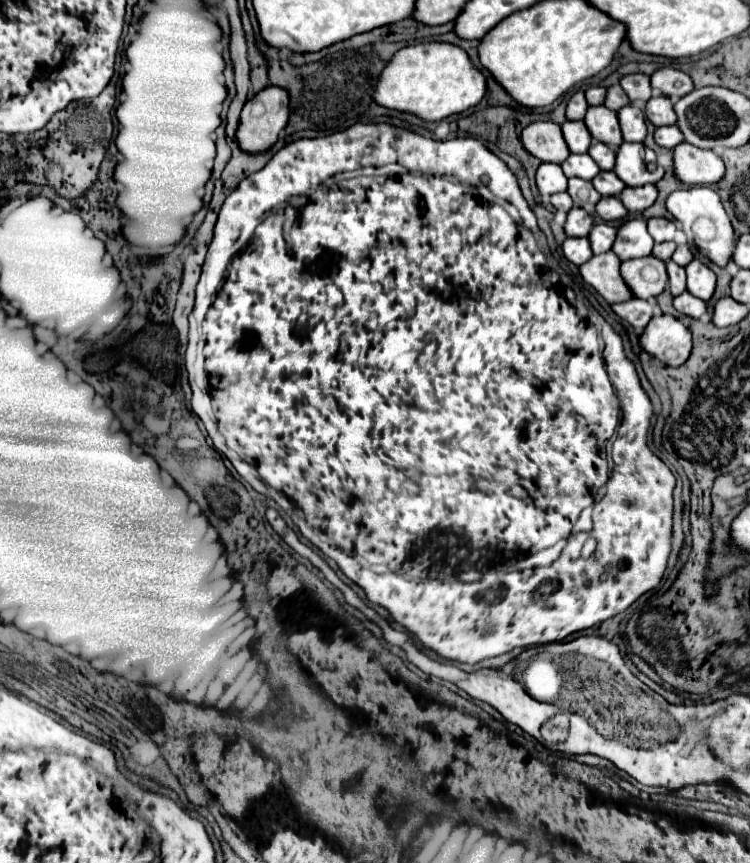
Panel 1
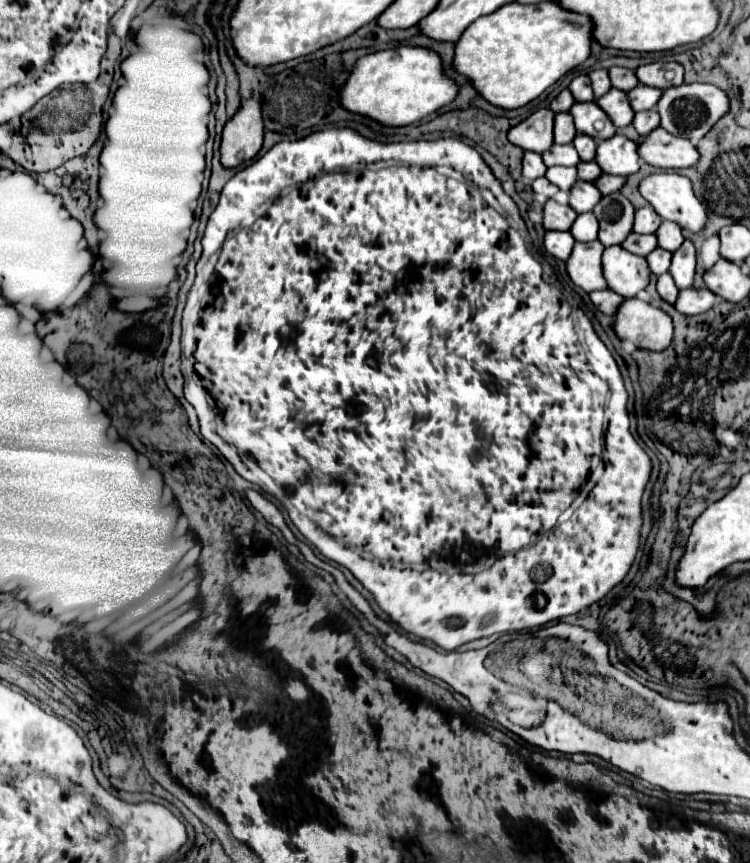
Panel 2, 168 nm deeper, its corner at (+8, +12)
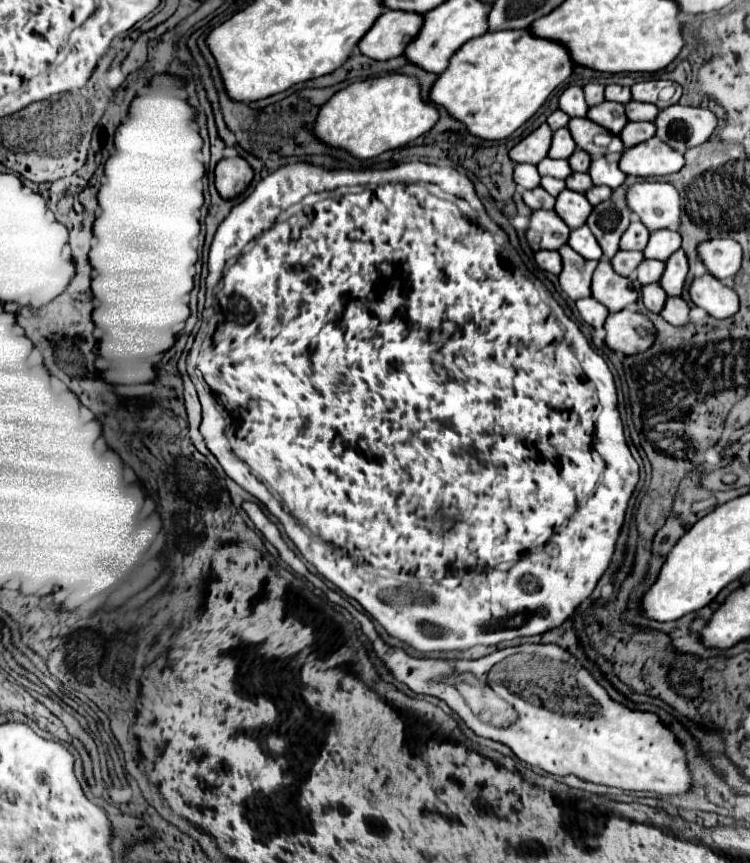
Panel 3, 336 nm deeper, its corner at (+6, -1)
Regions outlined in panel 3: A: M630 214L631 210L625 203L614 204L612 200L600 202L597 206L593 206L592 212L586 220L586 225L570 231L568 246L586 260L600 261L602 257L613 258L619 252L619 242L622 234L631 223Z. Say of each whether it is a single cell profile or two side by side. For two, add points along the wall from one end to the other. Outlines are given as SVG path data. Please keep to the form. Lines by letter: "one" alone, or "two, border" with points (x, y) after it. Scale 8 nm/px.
A: two, border (584, 225), (595, 238), (603, 256)

